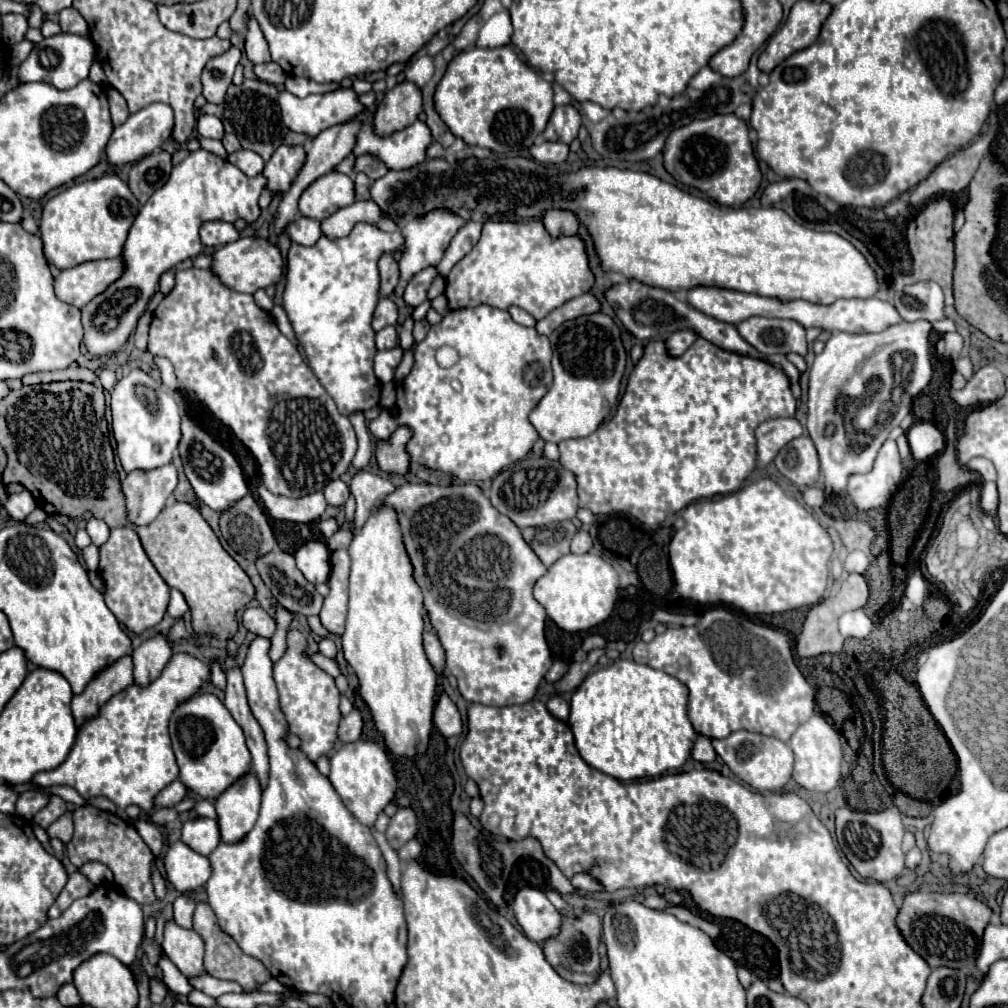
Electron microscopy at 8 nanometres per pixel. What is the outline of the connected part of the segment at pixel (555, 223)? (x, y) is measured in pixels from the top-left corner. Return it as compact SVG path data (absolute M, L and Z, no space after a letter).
M548 211L542 219L550 237L570 237L578 231L578 219L570 211Z

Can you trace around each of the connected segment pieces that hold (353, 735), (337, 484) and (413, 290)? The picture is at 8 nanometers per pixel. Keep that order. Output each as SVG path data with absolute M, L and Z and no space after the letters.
M352 709L346 717L342 717L338 727L338 739L342 743L354 743L362 733L362 715L358 709Z
M334 479L324 487L324 495L330 505L344 505L350 495L350 489L342 479Z
M428 267L428 269L420 271L418 275L414 275L414 279L410 279L410 283L408 283L406 291L404 291L406 305L416 307L422 301L426 301L426 293L428 293L428 289L430 289L430 285L432 285L432 281L434 281L436 275L438 273L436 273L434 267Z

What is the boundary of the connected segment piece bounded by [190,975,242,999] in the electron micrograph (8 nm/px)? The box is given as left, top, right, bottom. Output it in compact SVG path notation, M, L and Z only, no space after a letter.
M204 975L204 977L196 977L196 979L190 979L190 983L194 985L194 989L198 991L204 991L206 995L210 997L220 997L224 993L240 993L242 987L238 983L232 983L232 981L222 981L222 979L216 979L212 975Z

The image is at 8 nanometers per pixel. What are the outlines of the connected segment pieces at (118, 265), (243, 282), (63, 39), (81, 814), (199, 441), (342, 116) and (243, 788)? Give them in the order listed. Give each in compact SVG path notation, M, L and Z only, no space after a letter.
M104 259L104 261L88 261L88 263L80 263L72 269L60 271L58 277L54 277L54 293L60 301L74 305L78 309L82 309L86 303L90 303L96 295L100 295L102 291L106 291L106 287L110 283L114 283L122 273L122 259Z
M240 237L232 243L226 243L224 247L214 251L214 261L212 261L212 271L220 277L220 281L240 293L254 293L258 289L266 289L270 285L276 285L284 273L284 259L280 249L270 243L268 239L262 237Z
M60 33L60 35L48 37L44 41L40 41L38 45L34 45L28 59L18 67L18 75L20 75L22 83L42 81L42 83L48 83L56 89L72 89L80 81L88 79L92 57L94 57L94 45L88 37L80 37L80 35L72 35L72 33Z
M80 807L74 811L74 839L70 841L68 859L82 867L88 861L102 861L108 865L116 877L116 883L124 889L128 897L132 897L140 905L152 905L156 901L154 885L152 885L152 863L154 855L150 847L144 843L140 833L118 815L96 809L96 807Z
M186 413L182 419L182 439L180 439L180 457L184 463L184 473L196 493L196 497L206 503L216 513L224 513L244 495L248 495L248 485L244 481L242 469L234 455L216 443L206 431L202 431Z
M336 89L330 93L308 95L304 99L300 99L288 91L280 91L280 109L282 109L282 119L284 119L286 127L290 127L296 133L306 133L310 137L316 137L320 131L352 119L354 115L364 111L366 107L358 103L358 97L352 89Z
M248 771L216 799L222 841L234 843L254 827L260 809L260 793L262 787L256 773Z

